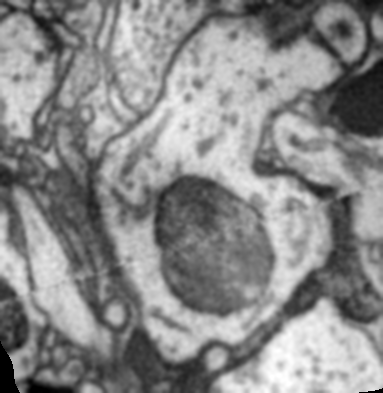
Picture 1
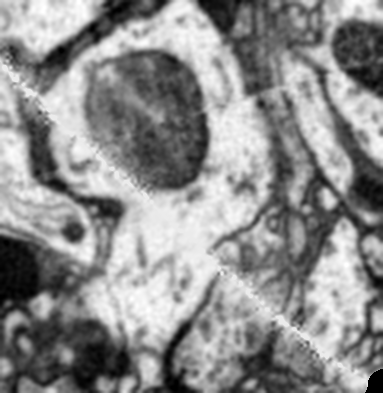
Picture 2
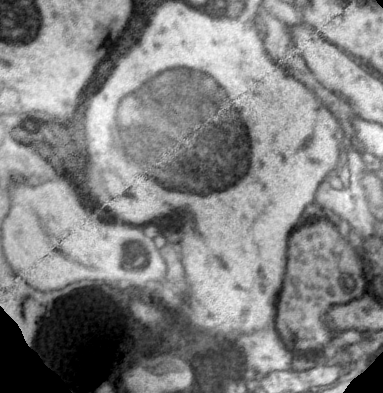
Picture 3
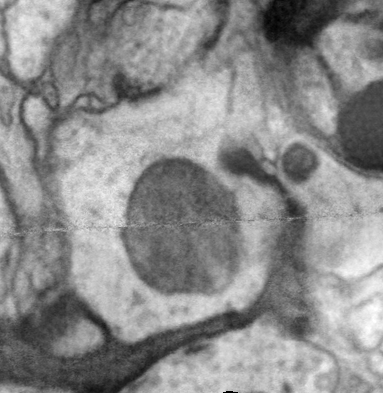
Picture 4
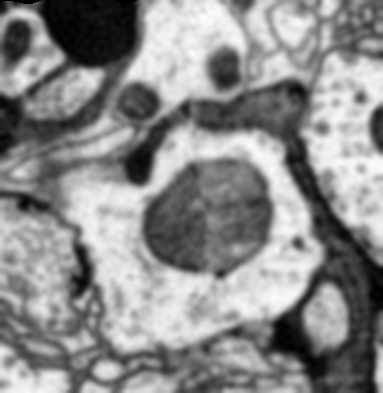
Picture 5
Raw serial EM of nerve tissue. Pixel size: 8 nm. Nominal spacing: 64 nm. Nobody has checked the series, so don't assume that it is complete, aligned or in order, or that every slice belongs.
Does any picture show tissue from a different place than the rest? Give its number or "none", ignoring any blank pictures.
none

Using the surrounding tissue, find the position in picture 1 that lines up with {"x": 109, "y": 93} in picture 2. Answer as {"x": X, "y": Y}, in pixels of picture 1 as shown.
{"x": 250, "y": 270}

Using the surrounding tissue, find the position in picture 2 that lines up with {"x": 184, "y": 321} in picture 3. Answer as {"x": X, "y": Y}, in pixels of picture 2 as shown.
{"x": 90, "y": 306}

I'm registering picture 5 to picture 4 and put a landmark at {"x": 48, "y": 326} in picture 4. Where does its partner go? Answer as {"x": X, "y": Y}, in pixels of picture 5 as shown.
{"x": 318, "y": 339}

